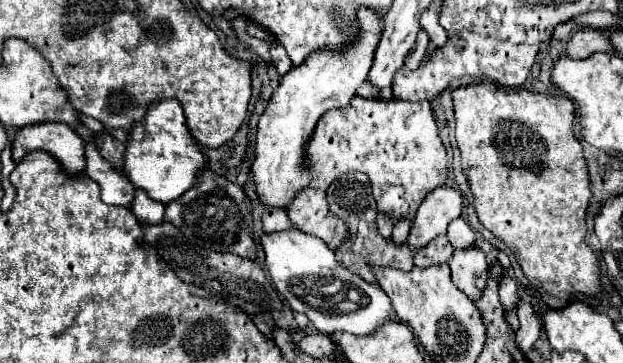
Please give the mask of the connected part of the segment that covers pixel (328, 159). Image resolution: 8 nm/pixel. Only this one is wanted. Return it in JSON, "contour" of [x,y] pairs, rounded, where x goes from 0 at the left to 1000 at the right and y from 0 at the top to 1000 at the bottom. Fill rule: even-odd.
{"contour":[[[568,264],[568,275],[555,298],[530,303],[510,331],[510,353],[504,353],[504,375],[498,375],[498,397],[491,397],[491,441],[498,441],[498,474],[504,474],[498,507],[459,567],[462,606],[485,639],[504,645],[517,656],[530,689],[539,689],[549,667],[559,661],[559,628],[555,612],[536,595],[523,556],[523,523],[526,512],[555,474],[575,468],[584,474],[594,501],[597,523],[607,534],[604,562],[607,584],[623,590],[623,601],[636,617],[642,606],[665,606],[668,579],[681,540],[709,512],[716,501],[719,457],[716,457],[716,408],[706,386],[703,347],[697,336],[697,314],[690,287],[681,281],[648,281],[648,275],[587,275],[578,264]]]}

